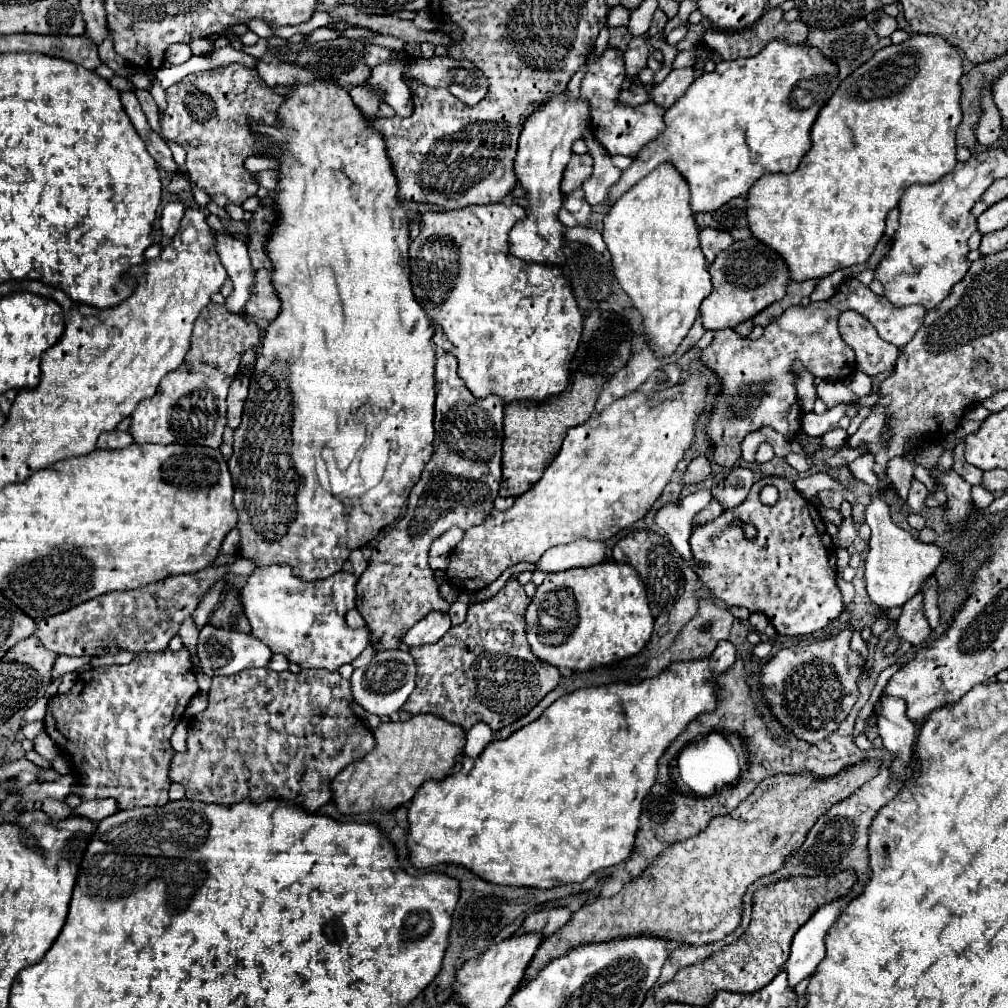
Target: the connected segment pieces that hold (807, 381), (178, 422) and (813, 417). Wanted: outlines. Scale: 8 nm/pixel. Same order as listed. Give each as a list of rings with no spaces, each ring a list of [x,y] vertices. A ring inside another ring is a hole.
[[[798,367],[798,379],[796,379],[796,387],[798,387],[798,401],[802,405],[802,409],[812,411],[814,409],[814,401],[816,401],[816,385],[814,385],[814,377],[810,377],[810,373],[806,373],[804,369]]]
[[[208,303],[196,323],[190,337],[190,349],[184,363],[168,373],[154,397],[144,399],[132,411],[130,435],[136,443],[184,443],[204,445],[218,449],[226,427],[226,393],[238,371],[240,357],[246,349],[258,347],[262,333],[256,323],[246,315],[232,315],[226,307]]]
[[[838,405],[838,407],[834,407],[834,409],[830,409],[830,411],[826,411],[826,413],[822,413],[822,415],[816,415],[816,413],[806,413],[806,415],[802,415],[802,431],[806,433],[806,435],[810,435],[810,437],[814,437],[816,433],[826,433],[826,431],[830,431],[832,427],[834,427],[834,423],[838,423],[842,417],[844,417],[844,409],[846,409],[848,405]]]

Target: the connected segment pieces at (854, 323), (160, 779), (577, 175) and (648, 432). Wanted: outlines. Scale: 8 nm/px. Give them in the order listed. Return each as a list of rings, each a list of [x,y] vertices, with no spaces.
[[[844,311],[838,315],[838,329],[846,345],[856,353],[856,369],[866,375],[878,375],[894,367],[900,349],[882,341],[876,329],[862,315]]]
[[[188,651],[140,653],[128,665],[80,673],[68,693],[58,693],[48,701],[44,717],[48,735],[54,723],[66,739],[62,751],[70,755],[78,777],[72,795],[84,801],[112,797],[118,809],[166,805],[170,801],[168,769],[174,757],[170,737],[196,693],[198,683]]]
[[[574,153],[570,163],[566,165],[566,171],[562,177],[562,193],[568,195],[576,187],[580,187],[590,175],[592,175],[592,157],[588,153],[584,153],[584,155]]]
[[[692,375],[686,383],[674,385],[674,389],[666,389],[658,393],[658,397],[650,397],[650,401],[642,401],[638,393],[630,393],[622,401],[614,401],[614,405],[606,407],[604,411],[594,413],[586,423],[570,429],[556,459],[548,465],[542,479],[530,491],[516,497],[510,509],[492,509],[482,525],[464,531],[462,541],[448,555],[450,563],[446,577],[450,583],[460,585],[462,581],[474,579],[476,583],[472,589],[478,591],[496,581],[508,567],[516,563],[540,561],[540,557],[554,545],[570,543],[580,537],[606,541],[618,531],[640,521],[652,509],[654,501],[670,481],[678,461],[682,461],[684,453],[690,449],[698,413],[704,409],[704,397],[706,379]]]

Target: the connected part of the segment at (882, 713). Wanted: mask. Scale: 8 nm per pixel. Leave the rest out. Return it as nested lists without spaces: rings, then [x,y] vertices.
[[[882,695],[876,703],[876,725],[884,747],[896,755],[892,761],[892,775],[902,777],[914,747],[914,723],[906,717],[906,703],[900,697]]]

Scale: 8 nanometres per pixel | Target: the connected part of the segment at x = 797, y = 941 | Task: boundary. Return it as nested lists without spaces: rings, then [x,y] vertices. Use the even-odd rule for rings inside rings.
[[[844,897],[844,899],[838,899],[834,903],[824,905],[822,909],[818,909],[808,919],[806,925],[802,925],[798,929],[798,933],[794,935],[794,941],[792,941],[792,957],[784,963],[784,969],[788,973],[790,989],[794,989],[802,979],[806,979],[808,975],[814,973],[814,969],[818,967],[818,963],[826,955],[824,935],[834,925],[842,907],[850,899],[852,897]]]

